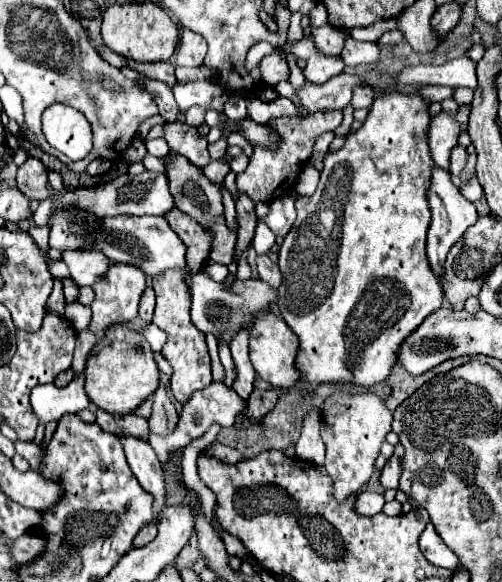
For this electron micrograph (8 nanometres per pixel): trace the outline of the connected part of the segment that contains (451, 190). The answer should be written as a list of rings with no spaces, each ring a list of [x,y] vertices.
[[[432,166],[432,178],[430,178],[430,186],[428,186],[428,204],[430,204],[430,212],[432,212],[432,222],[428,228],[428,240],[426,240],[426,254],[428,254],[428,262],[432,272],[438,276],[438,280],[444,280],[444,262],[446,262],[446,254],[450,250],[450,246],[456,242],[456,238],[460,238],[466,228],[470,228],[478,214],[472,202],[468,202],[458,188],[452,184],[448,170],[440,170],[440,166]]]

